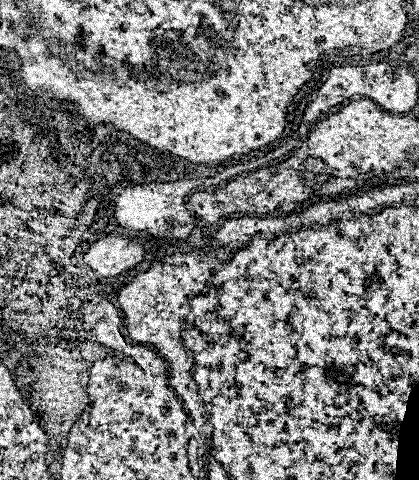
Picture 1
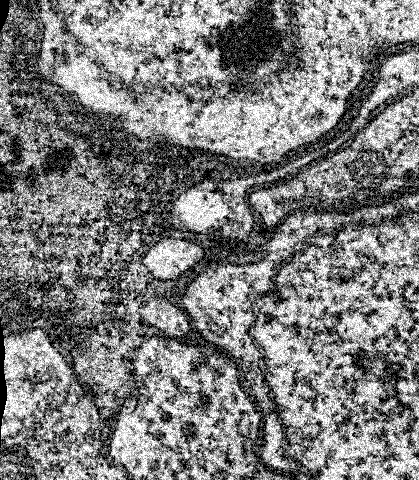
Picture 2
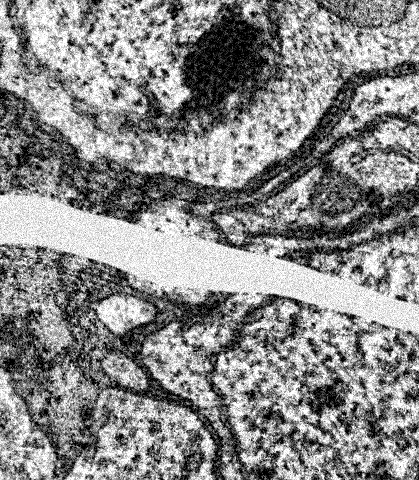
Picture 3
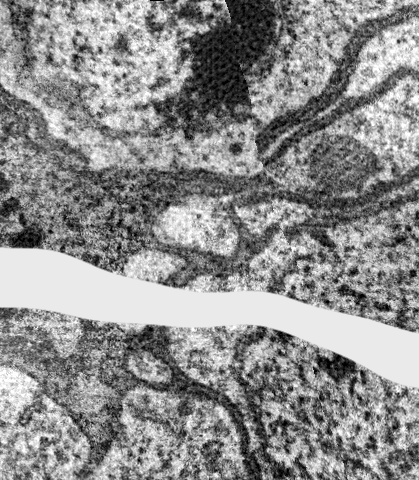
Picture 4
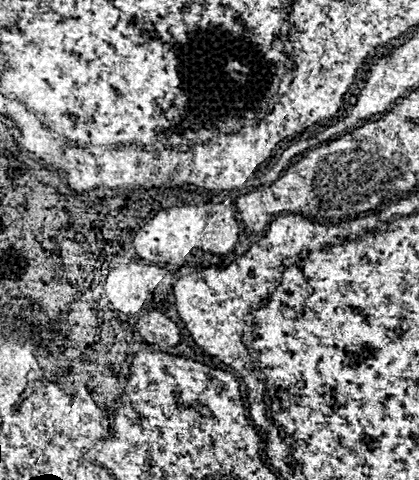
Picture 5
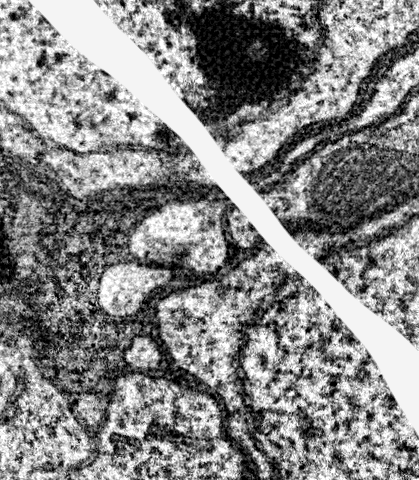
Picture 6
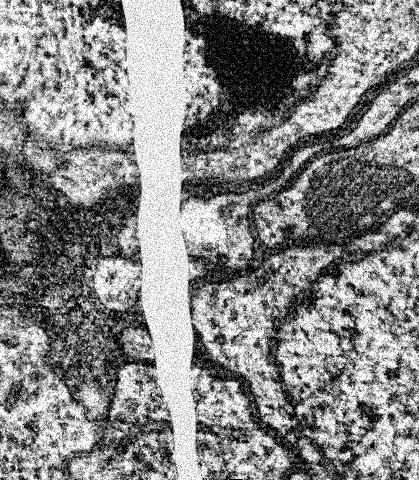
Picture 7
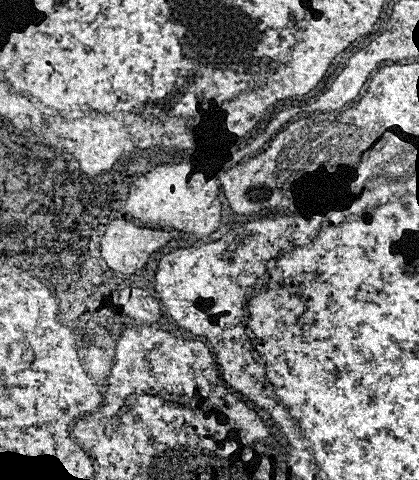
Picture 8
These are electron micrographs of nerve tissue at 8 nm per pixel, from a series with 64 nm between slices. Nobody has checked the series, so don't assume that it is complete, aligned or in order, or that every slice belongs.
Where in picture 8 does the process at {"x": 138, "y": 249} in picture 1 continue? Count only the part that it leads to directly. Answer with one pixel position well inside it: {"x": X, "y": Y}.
{"x": 126, "y": 248}

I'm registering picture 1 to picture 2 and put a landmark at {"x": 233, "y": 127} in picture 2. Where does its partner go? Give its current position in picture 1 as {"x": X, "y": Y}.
{"x": 178, "y": 129}

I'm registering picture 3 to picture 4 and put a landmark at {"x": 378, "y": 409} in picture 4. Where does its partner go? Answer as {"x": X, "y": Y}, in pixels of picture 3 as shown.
{"x": 367, "y": 437}

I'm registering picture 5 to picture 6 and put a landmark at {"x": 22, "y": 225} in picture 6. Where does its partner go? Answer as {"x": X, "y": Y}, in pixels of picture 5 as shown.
{"x": 33, "y": 222}

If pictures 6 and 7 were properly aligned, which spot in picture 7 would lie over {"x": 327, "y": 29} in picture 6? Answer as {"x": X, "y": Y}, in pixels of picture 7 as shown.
{"x": 331, "y": 38}

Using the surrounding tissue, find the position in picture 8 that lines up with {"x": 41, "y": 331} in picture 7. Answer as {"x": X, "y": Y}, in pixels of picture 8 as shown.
{"x": 44, "y": 294}

